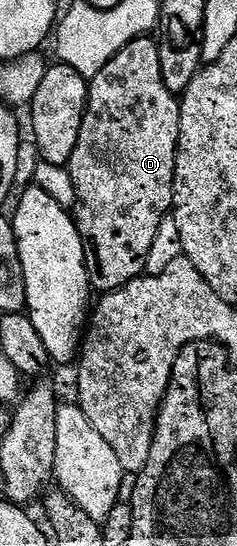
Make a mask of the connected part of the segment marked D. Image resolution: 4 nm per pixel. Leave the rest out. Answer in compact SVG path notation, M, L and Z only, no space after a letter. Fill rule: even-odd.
M151 35L134 38L98 74L91 80L88 86L88 105L82 118L82 130L78 130L78 146L74 146L74 154L70 154L70 162L66 165L70 178L74 182L74 194L76 195L76 207L74 219L76 228L84 243L84 261L88 271L88 283L97 293L107 294L125 288L132 280L139 280L145 275L144 267L146 258L150 254L150 246L154 246L154 238L158 234L158 226L169 219L172 211L172 199L174 198L174 170L176 169L176 151L178 150L178 134L180 133L180 101L177 93L166 90L166 82L162 82L162 58L160 57L160 45Z

